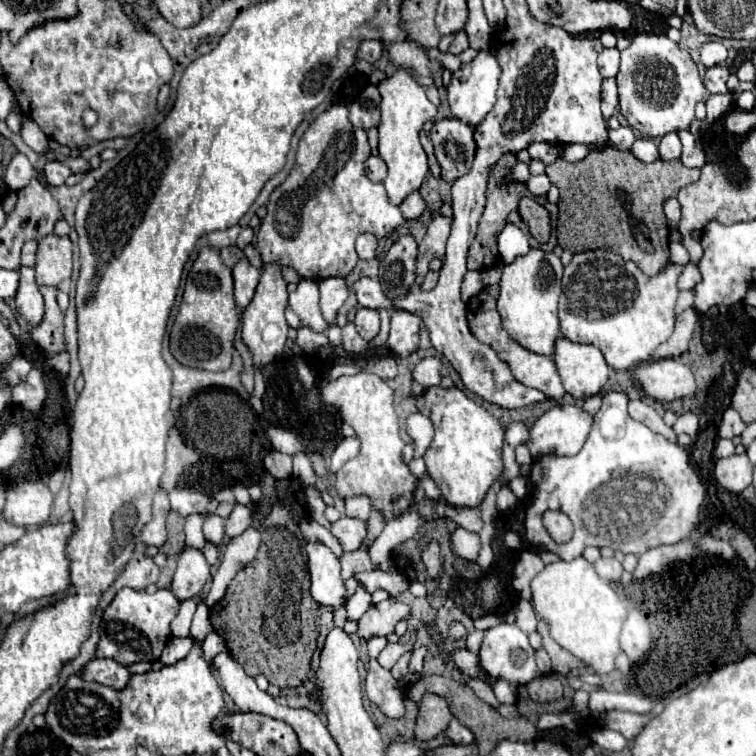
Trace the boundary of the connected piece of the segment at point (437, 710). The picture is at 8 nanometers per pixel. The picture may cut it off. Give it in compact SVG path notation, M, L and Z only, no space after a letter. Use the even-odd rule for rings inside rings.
M426 693L420 701L420 713L416 721L416 739L430 741L448 729L452 719L448 701L440 695Z

